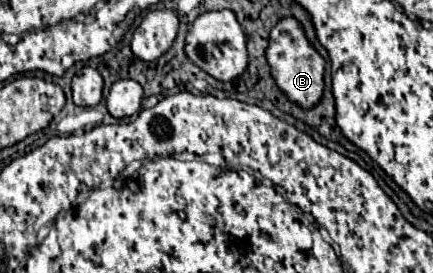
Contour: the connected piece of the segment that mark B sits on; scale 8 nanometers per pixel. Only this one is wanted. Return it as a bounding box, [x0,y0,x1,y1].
[265,17,325,109]

